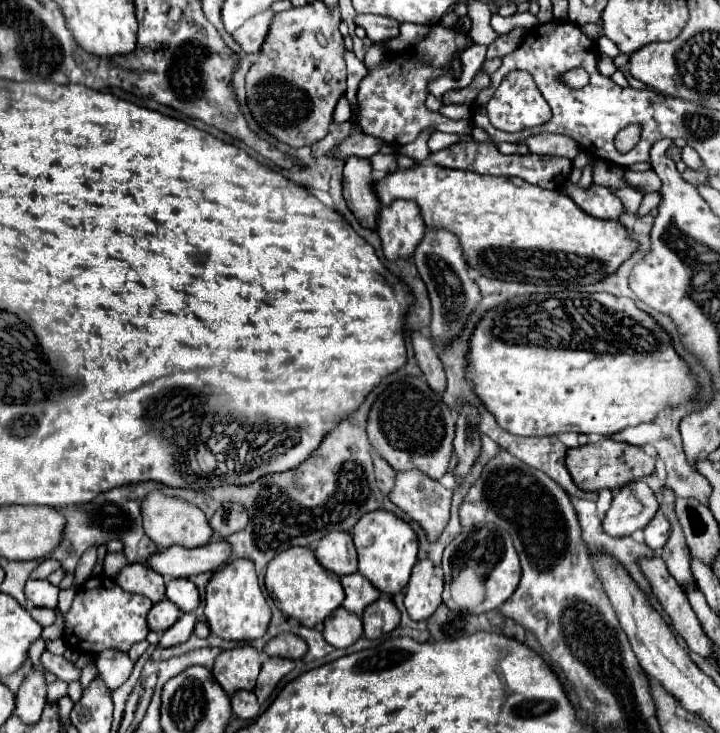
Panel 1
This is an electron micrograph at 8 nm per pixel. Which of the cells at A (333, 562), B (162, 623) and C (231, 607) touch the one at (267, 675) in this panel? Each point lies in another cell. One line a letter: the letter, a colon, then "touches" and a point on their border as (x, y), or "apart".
A: apart
B: apart
C: apart

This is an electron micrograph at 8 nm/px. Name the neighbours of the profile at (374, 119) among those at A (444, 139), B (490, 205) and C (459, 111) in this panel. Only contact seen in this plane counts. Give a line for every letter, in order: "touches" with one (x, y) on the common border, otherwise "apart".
A: touches (453, 132)
B: touches (417, 136)
C: touches (451, 119)

